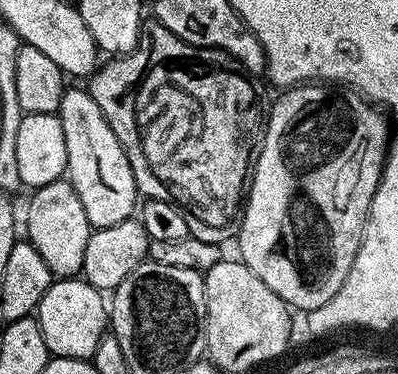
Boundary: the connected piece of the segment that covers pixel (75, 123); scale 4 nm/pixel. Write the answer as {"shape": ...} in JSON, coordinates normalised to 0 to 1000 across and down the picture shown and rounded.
{"shape":[[[171,235],[151,270],[146,313],[166,364],[166,476],[181,489],[186,513],[196,513],[196,535],[206,535],[216,588],[226,588],[231,607],[254,615],[286,599],[307,599],[319,583],[334,580],[347,561],[337,460],[327,449],[327,428],[317,428],[307,385],[296,385],[296,364],[286,364],[286,342],[266,332],[256,289],[236,278],[219,238]]]}

